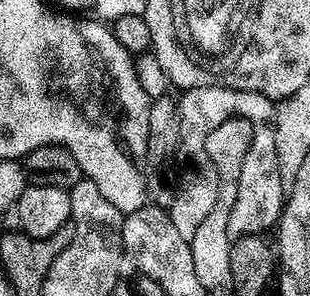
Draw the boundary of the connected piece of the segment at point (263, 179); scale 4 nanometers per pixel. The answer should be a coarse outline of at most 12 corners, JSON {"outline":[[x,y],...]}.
{"outline":[[273,121],[252,125],[226,233],[264,235],[286,192]]}

